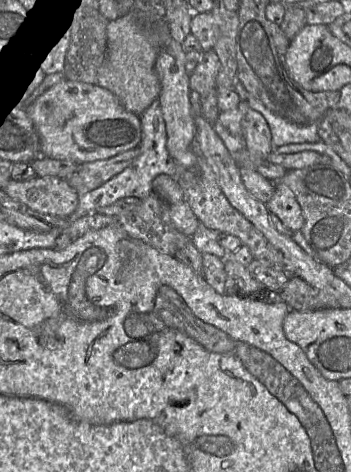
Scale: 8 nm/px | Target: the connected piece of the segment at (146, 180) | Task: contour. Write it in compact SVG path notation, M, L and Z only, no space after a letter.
M156 99L141 115L141 141L138 145L140 153L138 157L120 173L116 174L97 188L84 194L77 194L78 206L69 215L70 221L97 213L101 207L109 206L120 198L135 197L143 199L153 193L152 181L160 175L166 174L177 181L178 166L168 153L167 133L165 121L162 116L160 101Z

